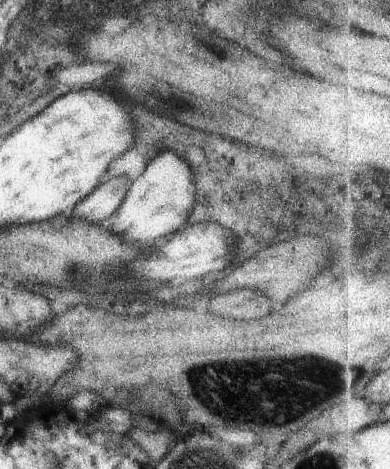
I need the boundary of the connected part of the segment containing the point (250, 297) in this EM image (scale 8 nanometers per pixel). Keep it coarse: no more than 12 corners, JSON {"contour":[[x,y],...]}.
{"contour":[[256,290],[211,297],[215,316],[256,320],[270,314],[270,300]]}

